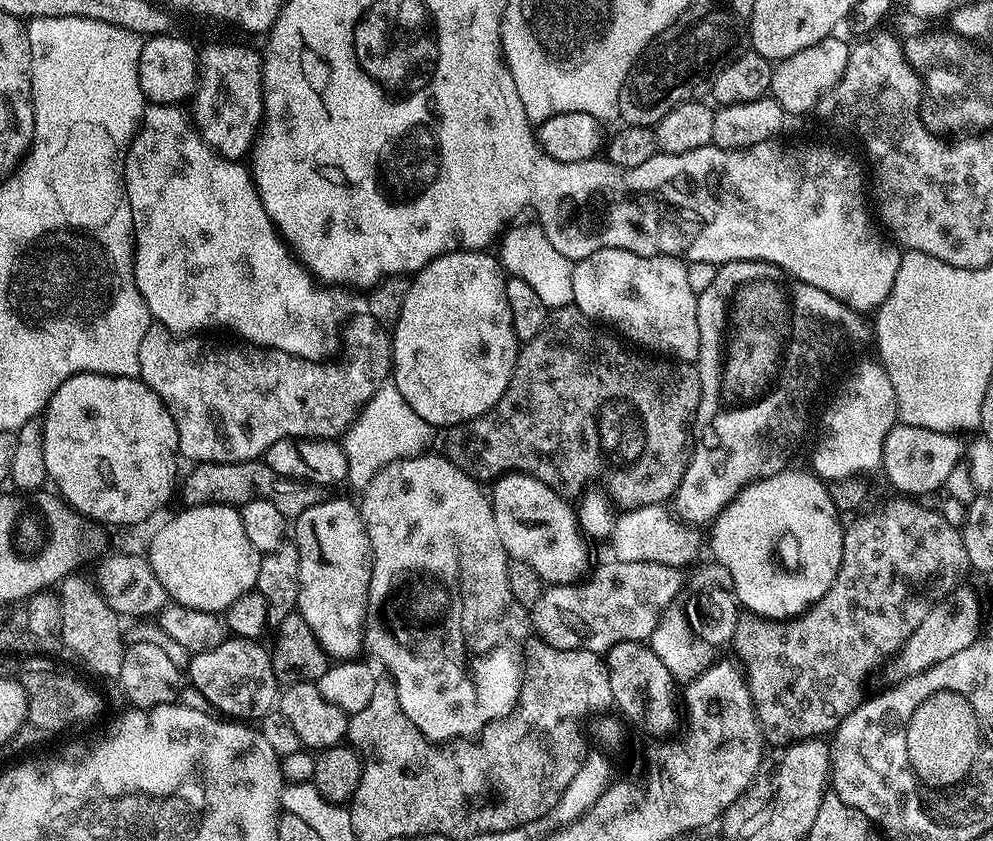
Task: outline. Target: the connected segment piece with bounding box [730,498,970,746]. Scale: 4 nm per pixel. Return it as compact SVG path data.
M896 498L900 500L888 500L885 504L877 506L873 512L865 511L865 516L857 515L851 525L844 529L844 545L842 546L842 560L840 568L836 571L834 582L822 599L816 604L810 605L800 616L788 620L768 620L765 616L753 616L751 614L740 614L737 618L737 628L733 632L730 641L730 648L736 651L735 659L742 669L748 684L752 706L756 711L756 721L760 723L762 735L769 745L783 746L795 744L797 740L814 740L827 737L836 731L845 718L851 712L855 712L859 704L864 703L866 691L864 683L868 680L871 672L876 672L888 659L895 657L907 642L914 630L921 626L922 620L926 617L934 598L941 594L950 593L965 578L964 575L970 572L968 559L966 558L966 546L961 529L956 528L944 517L943 511L927 509L920 504L916 498Z

